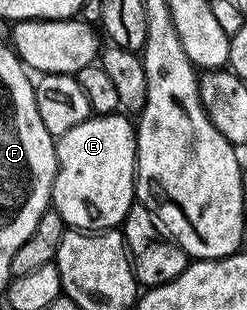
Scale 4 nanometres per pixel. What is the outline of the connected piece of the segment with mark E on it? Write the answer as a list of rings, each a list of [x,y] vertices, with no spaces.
[[[126,114],[91,115],[72,130],[57,137],[58,168],[54,172],[52,208],[74,230],[114,230],[126,219],[128,210],[136,203],[134,181],[138,162],[138,137],[131,117]]]

